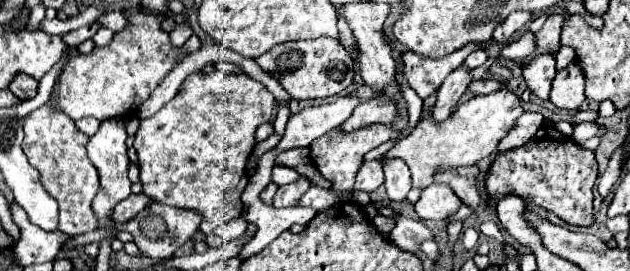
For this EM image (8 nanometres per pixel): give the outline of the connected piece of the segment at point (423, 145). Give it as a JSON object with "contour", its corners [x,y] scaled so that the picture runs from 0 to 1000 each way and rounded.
{"contour":[[[789,328],[776,351],[757,351],[732,380],[713,446],[687,461],[687,446],[668,446],[649,506],[633,520],[611,579],[637,579],[652,624],[656,690],[681,690],[687,675],[687,631],[694,616],[713,624],[729,609],[751,609],[754,594],[779,572],[792,520],[817,469],[821,439],[830,424],[830,373],[814,328]]]}

